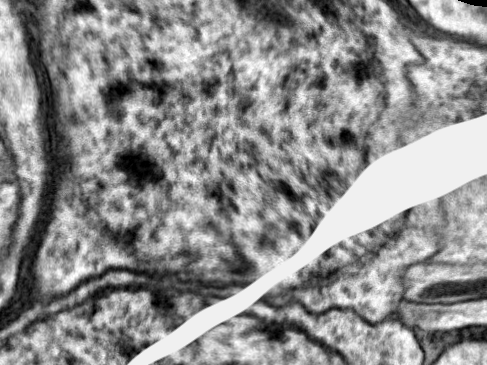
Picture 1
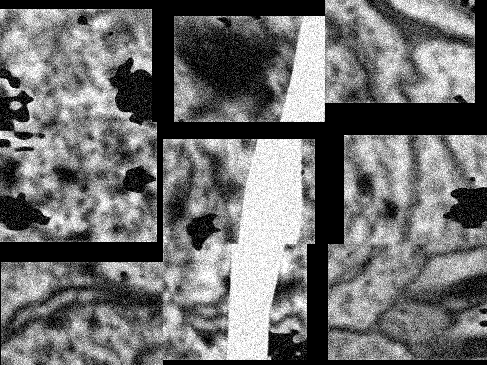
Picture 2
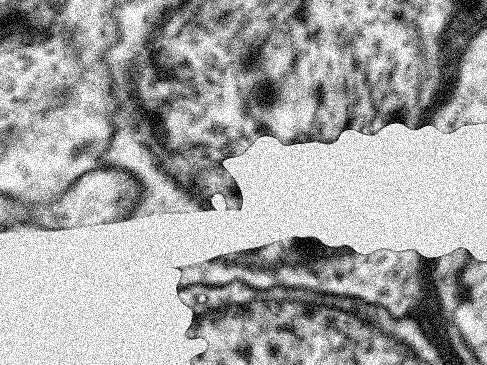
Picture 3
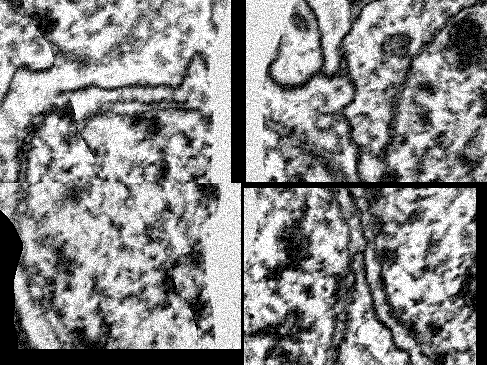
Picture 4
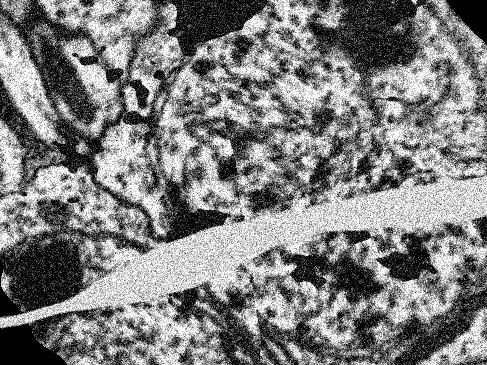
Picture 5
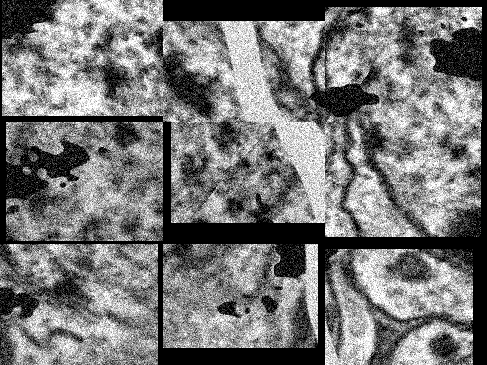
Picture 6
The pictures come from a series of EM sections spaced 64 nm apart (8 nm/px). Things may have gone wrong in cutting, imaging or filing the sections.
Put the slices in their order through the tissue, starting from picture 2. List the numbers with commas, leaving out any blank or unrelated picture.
2, 5, 1, 6, 4, 3

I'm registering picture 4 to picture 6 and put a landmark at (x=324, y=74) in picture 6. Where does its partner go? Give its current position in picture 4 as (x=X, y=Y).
(x=383, y=305)

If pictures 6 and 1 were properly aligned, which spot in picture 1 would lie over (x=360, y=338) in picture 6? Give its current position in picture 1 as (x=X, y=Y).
(x=443, y=318)

